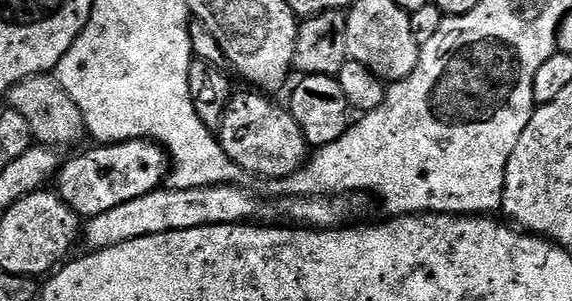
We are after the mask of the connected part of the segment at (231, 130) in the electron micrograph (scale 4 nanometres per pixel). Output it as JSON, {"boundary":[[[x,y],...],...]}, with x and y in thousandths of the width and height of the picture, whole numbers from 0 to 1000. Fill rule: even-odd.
{"boundary":[[[427,302],[411,312],[399,365],[390,385],[392,419],[381,429],[381,458],[392,502],[420,555],[421,571],[441,581],[456,581],[462,595],[488,601],[512,581],[537,538],[542,508],[542,478],[521,402],[512,389],[509,365],[502,355],[488,355],[476,329],[462,316],[446,316],[441,302]]]}

